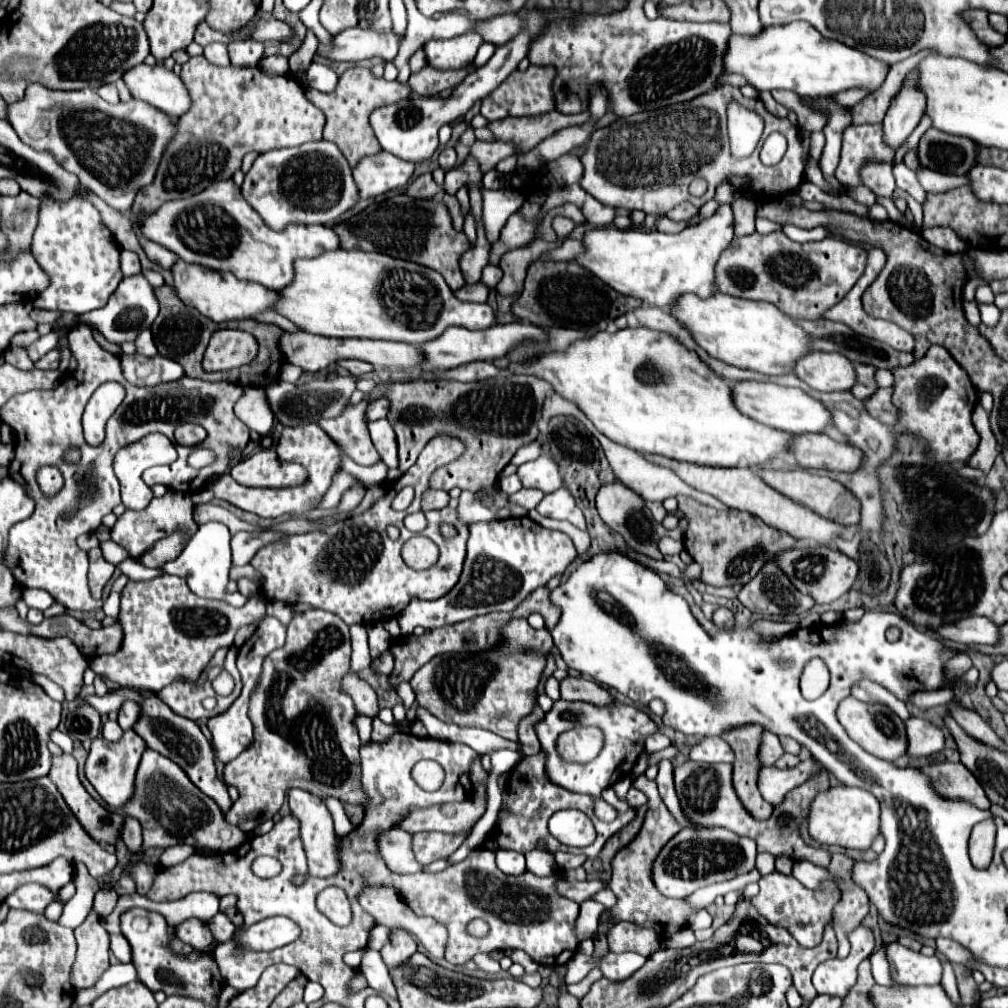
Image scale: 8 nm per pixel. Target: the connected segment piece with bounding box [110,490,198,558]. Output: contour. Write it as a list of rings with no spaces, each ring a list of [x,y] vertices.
[[[168,490],[162,498],[154,498],[146,510],[140,510],[140,512],[134,512],[134,510],[126,510],[118,520],[116,524],[112,526],[110,530],[110,538],[122,546],[130,556],[142,556],[146,554],[160,538],[166,538],[170,534],[176,534],[180,532],[186,542],[196,534],[198,526],[196,522],[192,520],[192,498],[190,494],[184,494],[184,492],[176,492],[176,490]]]

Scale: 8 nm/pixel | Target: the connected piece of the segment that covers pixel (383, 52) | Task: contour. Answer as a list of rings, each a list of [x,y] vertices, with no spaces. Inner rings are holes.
[[[350,28],[344,30],[336,36],[332,36],[332,44],[326,46],[318,42],[318,54],[328,60],[336,62],[356,62],[364,58],[384,58],[384,60],[394,60],[398,54],[400,40],[398,36],[392,34],[376,34],[372,30],[360,30],[360,28]]]

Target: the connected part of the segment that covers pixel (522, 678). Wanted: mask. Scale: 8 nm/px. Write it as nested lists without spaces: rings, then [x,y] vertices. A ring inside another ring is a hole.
[[[512,620],[504,628],[504,642],[492,650],[478,654],[440,654],[432,658],[424,668],[420,668],[410,680],[416,694],[416,702],[426,706],[442,722],[454,722],[458,726],[480,726],[500,734],[506,740],[518,740],[518,722],[522,716],[530,714],[536,702],[536,684],[544,670],[544,662],[552,650],[554,642],[546,628],[534,630],[526,620]]]

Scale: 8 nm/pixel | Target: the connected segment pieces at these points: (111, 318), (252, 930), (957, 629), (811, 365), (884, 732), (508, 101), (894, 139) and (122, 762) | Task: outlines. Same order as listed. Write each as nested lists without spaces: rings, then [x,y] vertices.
[[[136,274],[136,276],[124,278],[120,282],[118,290],[112,294],[112,298],[108,300],[108,304],[104,308],[92,310],[92,314],[80,316],[80,322],[84,322],[84,324],[92,322],[92,324],[96,324],[96,328],[104,334],[104,338],[108,342],[124,344],[124,342],[134,342],[142,330],[152,326],[156,316],[158,316],[158,302],[154,296],[154,288],[142,274]]]
[[[272,916],[252,924],[250,928],[238,926],[234,932],[236,946],[244,950],[274,950],[286,946],[300,936],[300,928],[286,916]]]
[[[970,616],[964,618],[964,622],[938,626],[930,632],[942,640],[956,644],[992,644],[1000,640],[998,626],[994,622],[988,622],[988,618],[984,616]]]
[[[808,352],[804,358],[798,358],[798,362],[794,364],[792,372],[802,380],[806,382],[810,388],[814,390],[822,390],[822,392],[834,392],[834,390],[850,390],[852,384],[856,382],[856,372],[854,372],[854,366],[852,362],[838,354],[838,352]]]
[[[852,696],[844,698],[836,710],[836,718],[838,722],[844,726],[846,734],[858,742],[866,752],[882,758],[882,760],[888,760],[888,762],[894,762],[896,758],[904,756],[906,754],[906,746],[908,746],[908,740],[906,740],[906,730],[904,730],[904,722],[888,708],[888,706],[882,706],[882,710],[878,712],[872,712],[868,706],[872,704],[866,704],[866,702],[860,702]]]
[[[530,66],[526,72],[514,72],[510,74],[498,88],[496,92],[490,92],[482,100],[480,114],[488,120],[502,120],[506,116],[534,116],[534,114],[544,114],[554,110],[554,94],[552,94],[552,78],[554,70],[544,68],[544,66]]]
[[[910,74],[910,78],[904,82],[884,118],[884,142],[892,150],[902,146],[924,114],[924,94],[914,90],[914,76],[916,74]]]
[[[126,730],[118,742],[108,742],[102,736],[98,736],[92,742],[90,754],[88,754],[86,764],[84,764],[84,774],[108,806],[120,808],[124,802],[128,802],[128,798],[132,798],[136,766],[140,762],[140,756],[142,756],[144,748],[146,748],[144,740],[134,730]]]

